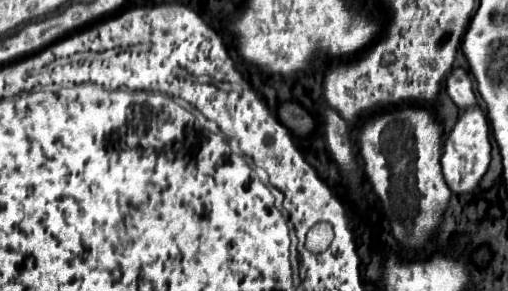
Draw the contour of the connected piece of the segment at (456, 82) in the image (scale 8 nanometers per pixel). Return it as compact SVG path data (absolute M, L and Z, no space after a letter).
M463 67L453 69L453 73L447 77L447 93L461 111L465 111L467 107L471 107L475 103L473 81Z

